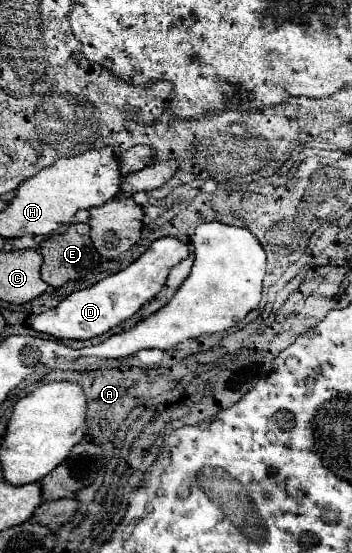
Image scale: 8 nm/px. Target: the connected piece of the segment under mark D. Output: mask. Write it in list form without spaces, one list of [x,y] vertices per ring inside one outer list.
[[[175,237],[155,239],[149,249],[123,271],[105,277],[93,287],[71,293],[57,307],[37,315],[33,319],[33,329],[39,333],[47,333],[55,339],[91,339],[103,335],[109,329],[117,327],[121,321],[133,317],[141,309],[141,305],[151,301],[163,289],[171,267],[175,267],[187,255],[189,247],[183,241]]]

